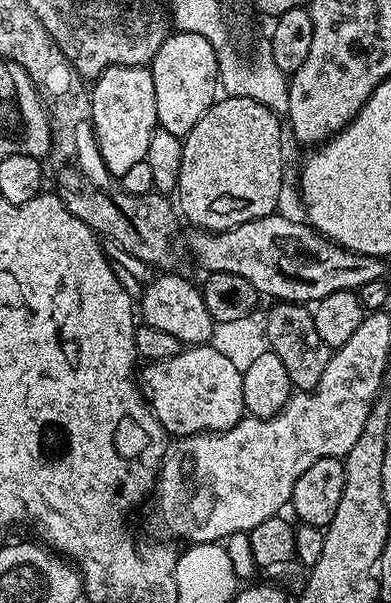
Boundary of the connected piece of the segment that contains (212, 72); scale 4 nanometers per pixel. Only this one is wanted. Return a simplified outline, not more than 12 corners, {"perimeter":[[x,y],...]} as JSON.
{"perimeter":[[168,34],[152,58],[159,130],[181,137],[218,98],[216,50]]}

